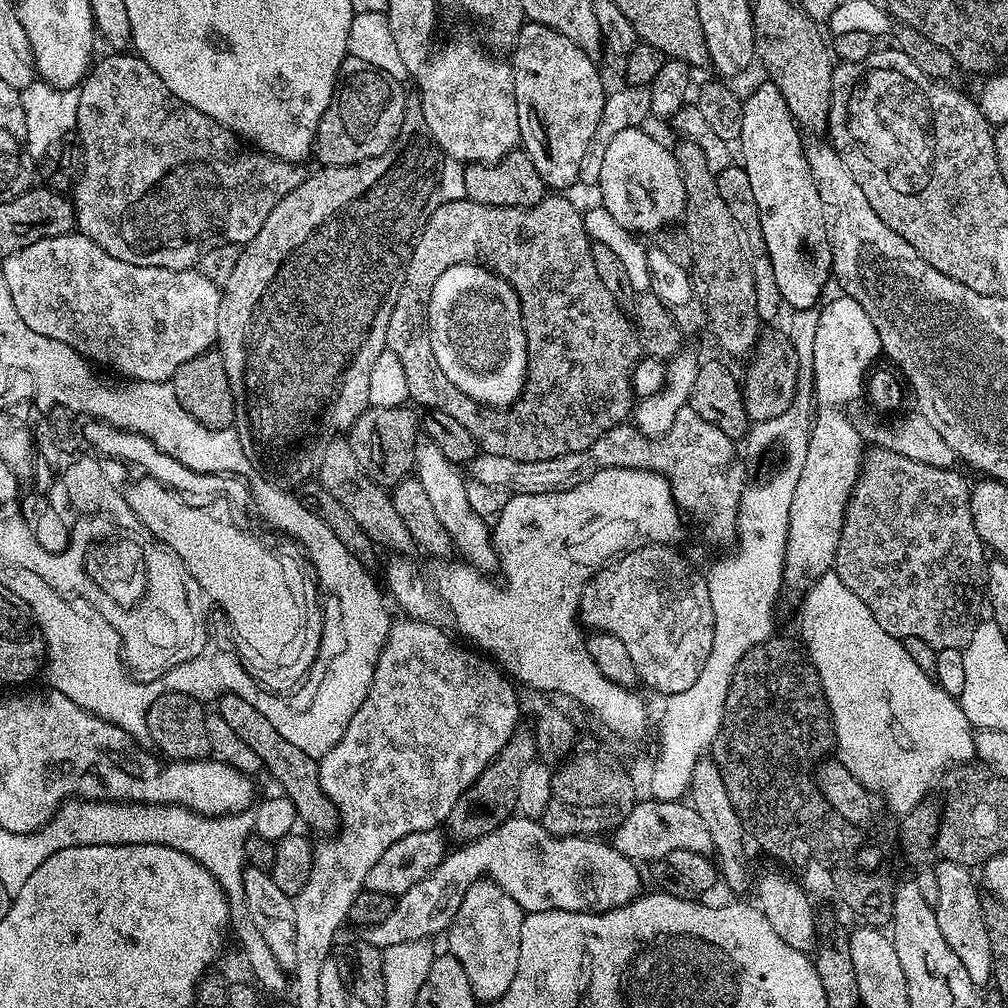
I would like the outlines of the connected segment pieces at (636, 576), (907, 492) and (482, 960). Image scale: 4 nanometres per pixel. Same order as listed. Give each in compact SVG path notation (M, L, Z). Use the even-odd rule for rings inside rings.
M647 544L645 548L628 552L596 572L580 599L579 619L596 632L608 632L614 638L622 638L626 650L636 658L639 675L643 679L645 676L649 686L657 688L661 697L690 690L694 678L702 674L706 658L710 658L710 646L714 646L714 606L710 606L705 573L691 568L687 558L679 556L676 550L666 544Z
M872 446L865 451L864 459L860 465L860 476L856 480L854 490L848 499L846 514L842 522L842 538L838 538L838 550L836 551L836 562L834 570L862 602L874 614L878 626L886 630L886 634L899 636L905 642L921 640L924 644L929 644L933 651L958 649L963 651L969 645L970 639L974 636L981 619L980 610L984 608L986 600L985 591L985 569L986 545L980 541L978 530L974 530L974 514L970 514L970 484L964 481L964 476L956 468L939 468L938 466L926 466L926 462L916 462L914 458L906 458L903 454L894 454L894 450Z
M479 880L466 890L462 906L446 933L447 951L458 958L473 987L477 1001L491 1002L502 998L518 974L518 954L522 946L522 922L526 913L520 909L518 902L499 888L493 880Z

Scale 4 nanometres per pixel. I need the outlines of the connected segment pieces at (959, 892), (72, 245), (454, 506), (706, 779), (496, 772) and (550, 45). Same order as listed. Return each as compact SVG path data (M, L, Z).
M949 860L935 861L932 873L938 878L938 902L934 906L938 918L938 930L942 930L942 938L950 945L950 950L958 954L966 974L970 974L970 982L977 986L993 979L990 937L987 933L985 905L980 905L981 889L978 880L972 877L973 869L967 864L950 862Z
M69 234L58 238L42 238L38 242L34 242L34 246L26 246L26 250L18 250L18 254L3 257L2 264L4 264L2 278L10 290L14 310L18 310L22 322L26 322L26 326L30 326L30 330L34 330L34 334L42 334L46 338L66 342L66 346L73 348L78 355L95 362L97 365L99 365L98 363L109 364L114 371L129 376L132 382L163 384L171 381L178 366L182 366L182 362L190 362L190 358L209 351L216 344L221 289L214 282L210 282L210 278L206 278L199 270L175 272L158 266L130 266L130 262L122 262L118 258L106 254L106 250L99 248L90 238L79 234Z
M425 439L417 443L416 463L414 465L414 476L422 482L422 487L426 489L426 494L430 497L430 503L442 521L442 526L446 526L446 534L450 534L455 551L461 552L463 559L471 564L473 568L485 574L492 574L497 571L498 561L496 558L496 547L492 544L492 533L489 521L478 518L470 506L468 497L468 484L459 476L457 465L451 464L434 446L434 442Z
M700 758L696 761L692 775L690 803L694 810L698 810L698 818L702 818L702 822L706 822L706 830L710 834L714 849L714 863L723 883L725 880L732 892L744 892L747 888L749 891L748 860L744 857L746 833L734 806L730 802L730 794L726 794L726 782L722 782L722 774L711 758L704 758L704 760Z
M517 727L516 733L502 746L492 761L478 774L478 778L454 802L454 810L450 810L446 821L446 836L453 845L459 846L469 844L502 826L516 812L516 803L518 802L518 781L522 774L522 769L526 767L531 760L537 759L536 734L531 727Z
M525 22L520 27L516 39L516 47L511 49L510 63L514 74L514 94L518 106L518 130L523 151L528 153L538 174L545 185L552 190L568 190L580 179L582 158L586 155L586 146L590 146L590 138L594 138L594 130L598 130L598 122L602 118L602 106L606 95L604 80L600 77L597 61L591 60L585 52L566 34L558 34L545 24Z

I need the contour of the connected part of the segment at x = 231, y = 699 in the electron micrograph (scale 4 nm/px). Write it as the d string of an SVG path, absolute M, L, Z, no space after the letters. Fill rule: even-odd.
M231 694L221 696L218 701L218 711L221 718L226 721L226 726L230 726L230 730L234 730L234 734L238 734L238 738L242 738L242 742L246 742L246 746L250 746L254 754L258 754L266 772L268 768L269 774L280 783L279 791L288 796L290 802L294 802L299 823L321 832L319 834L321 837L331 837L339 829L340 815L334 802L330 802L330 798L322 790L317 757L302 754L298 746L286 742L286 738L282 738L282 734L278 734L274 726L270 726L270 718L262 718L262 714L258 714L258 710L242 698Z

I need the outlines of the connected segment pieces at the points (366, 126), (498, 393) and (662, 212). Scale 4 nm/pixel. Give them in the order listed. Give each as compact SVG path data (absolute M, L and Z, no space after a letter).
M345 56L340 67L340 77L336 79L336 89L330 98L330 106L326 106L326 114L322 114L322 122L318 122L315 159L320 159L319 163L324 166L353 164L385 152L400 137L406 103L404 87L401 81L390 78L385 72L379 72L374 66L370 66L370 62L362 62L362 58Z
M482 264L450 266L450 270L446 270L446 274L442 274L442 278L438 278L438 282L434 282L434 290L430 294L428 303L428 329L430 330L430 346L434 350L434 358L438 358L438 366L442 366L442 374L446 374L446 378L450 378L450 382L454 382L454 386L458 386L458 390L462 390L462 394L474 398L487 408L511 408L519 400L520 395L524 392L524 384L528 380L528 339L520 309L520 296L503 276L496 275L491 268Z
M643 127L622 130L602 157L599 203L627 232L656 232L684 215L686 190L673 149L659 144Z

